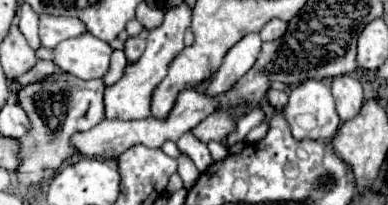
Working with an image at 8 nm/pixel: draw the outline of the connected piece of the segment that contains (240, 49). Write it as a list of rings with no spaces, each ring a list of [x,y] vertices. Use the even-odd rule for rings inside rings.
[[[250,33],[244,39],[240,39],[224,57],[222,67],[218,69],[218,73],[212,77],[206,95],[208,97],[218,97],[226,91],[230,91],[236,81],[246,75],[250,71],[250,67],[256,63],[258,53],[260,53],[262,41],[258,33]]]

